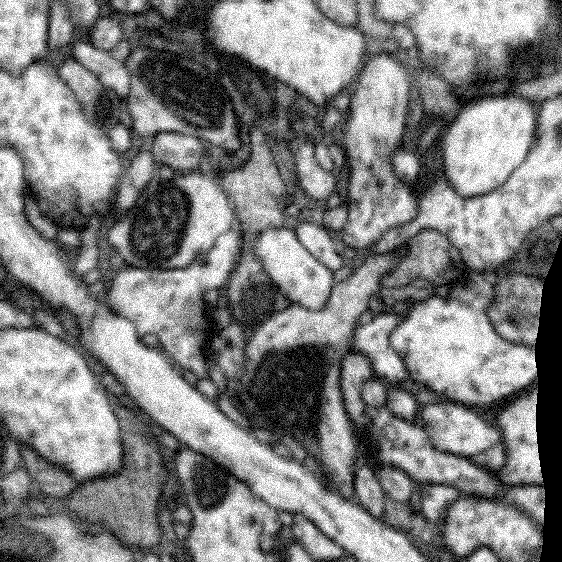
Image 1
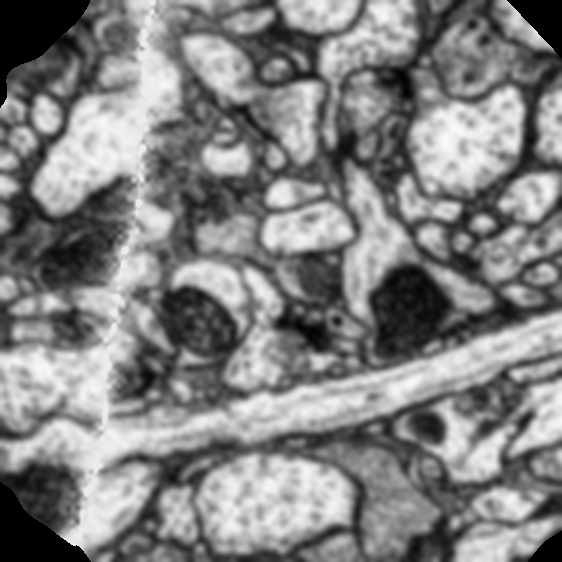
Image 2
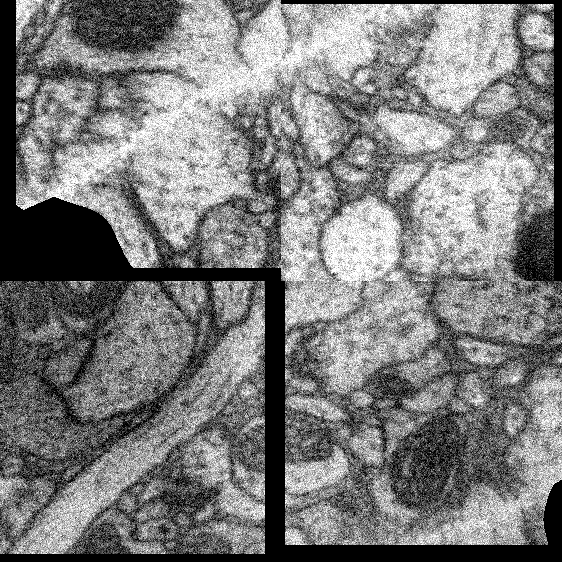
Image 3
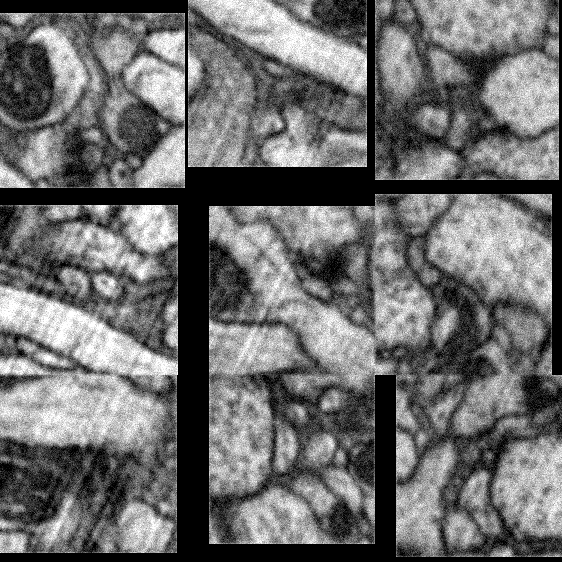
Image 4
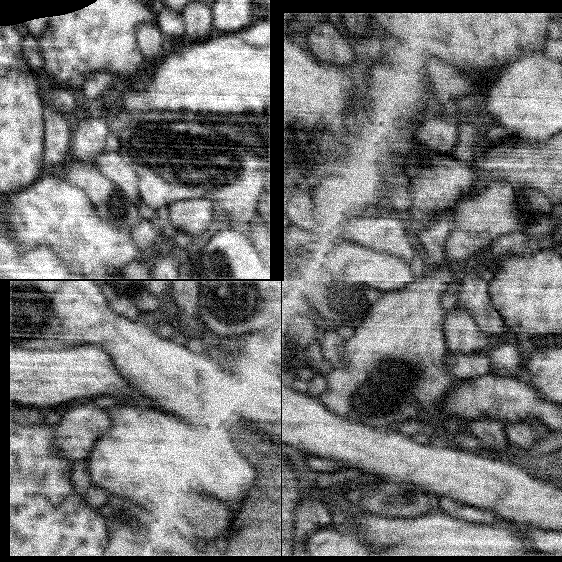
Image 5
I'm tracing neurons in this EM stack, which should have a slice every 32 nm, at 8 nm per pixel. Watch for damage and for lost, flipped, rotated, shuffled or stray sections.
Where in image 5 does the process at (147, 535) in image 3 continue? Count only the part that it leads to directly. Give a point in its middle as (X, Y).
(333, 344)

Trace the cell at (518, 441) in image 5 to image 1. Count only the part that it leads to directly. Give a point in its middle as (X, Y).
(397, 486)

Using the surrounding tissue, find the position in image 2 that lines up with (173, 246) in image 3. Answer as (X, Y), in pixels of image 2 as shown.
(521, 95)

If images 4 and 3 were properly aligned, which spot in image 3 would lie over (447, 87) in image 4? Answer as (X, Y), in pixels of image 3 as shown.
(388, 170)

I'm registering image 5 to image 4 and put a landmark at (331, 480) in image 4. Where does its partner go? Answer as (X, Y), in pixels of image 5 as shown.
(104, 164)

